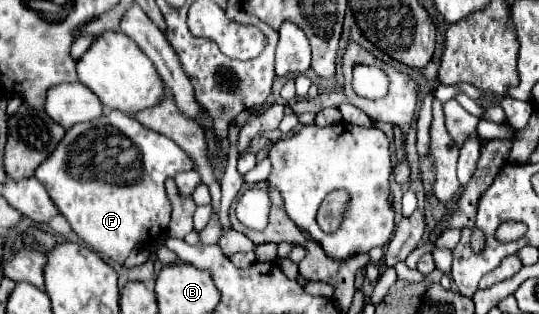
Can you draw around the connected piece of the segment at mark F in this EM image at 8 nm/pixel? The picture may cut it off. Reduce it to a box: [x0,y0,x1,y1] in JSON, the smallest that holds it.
[37,111,193,263]

